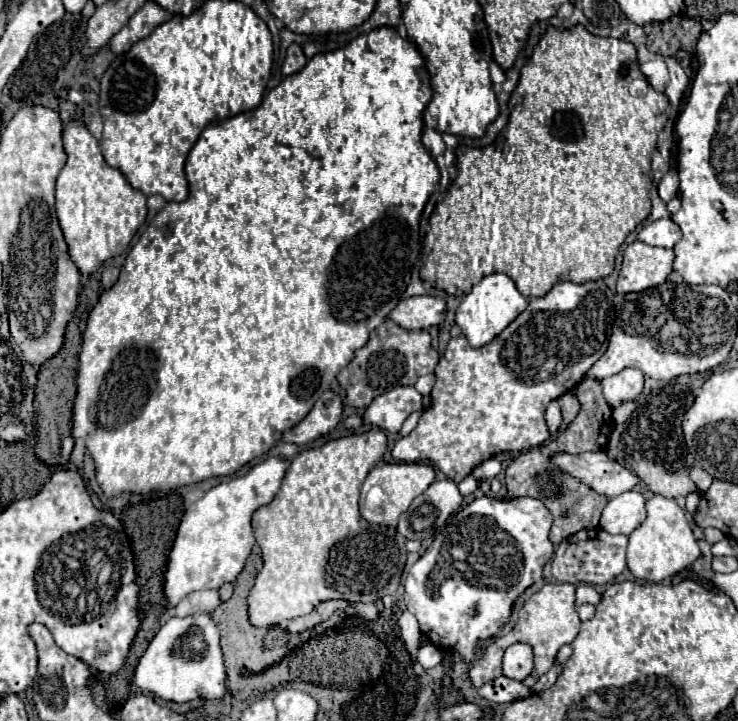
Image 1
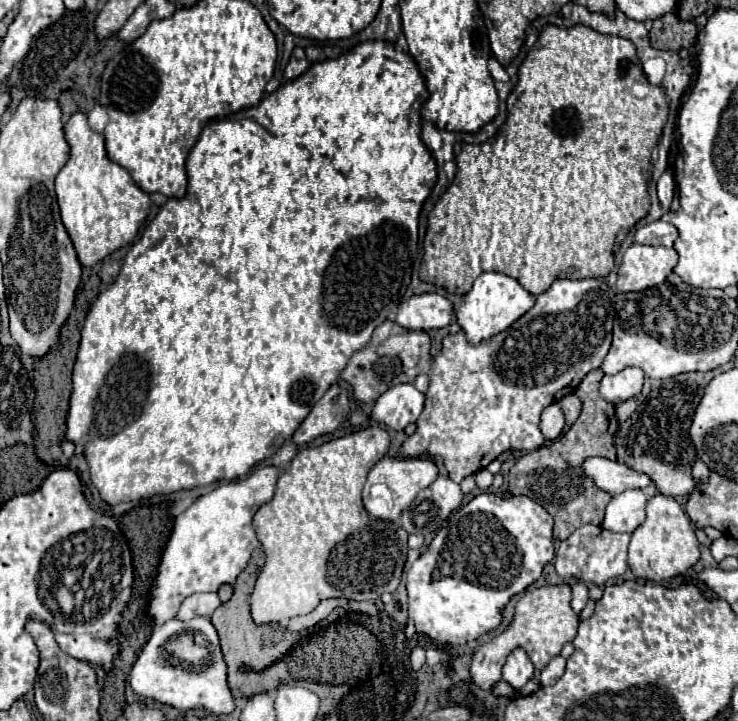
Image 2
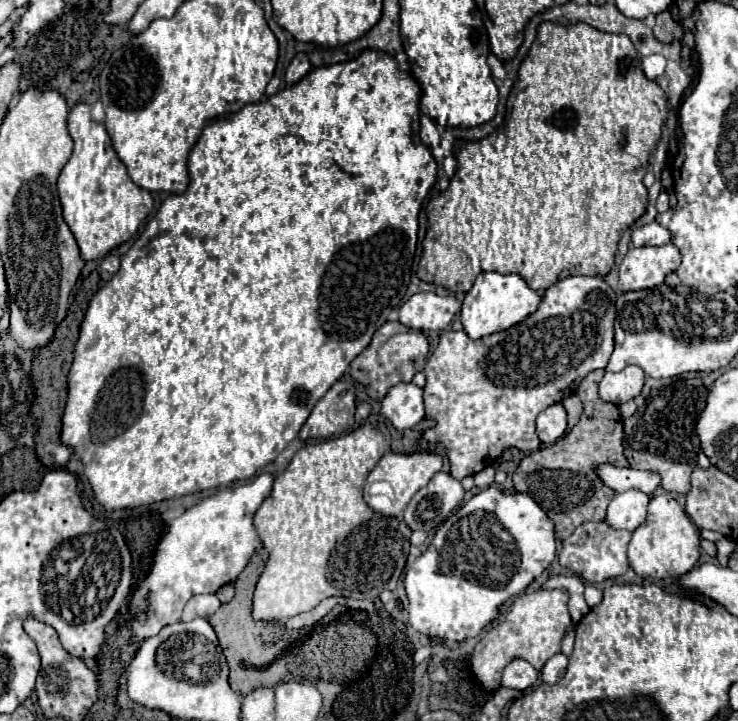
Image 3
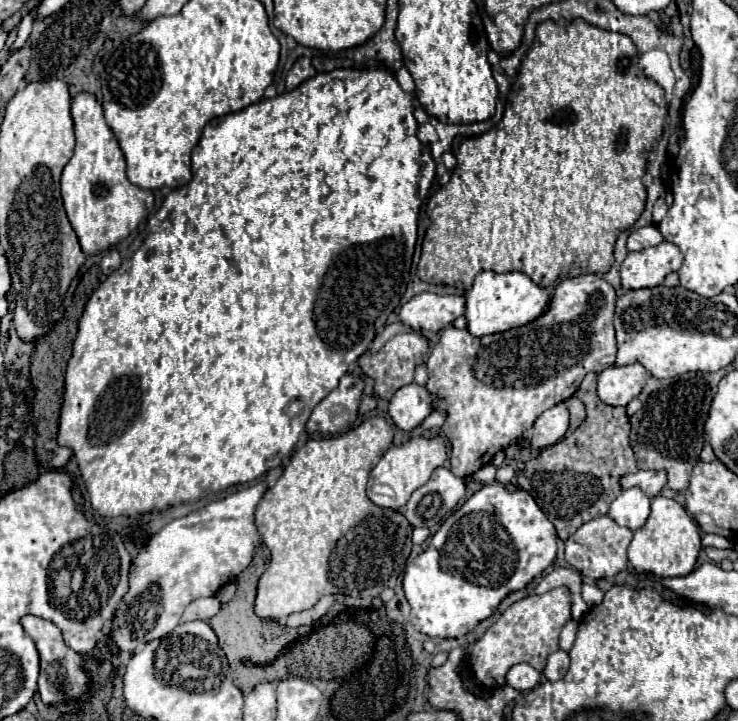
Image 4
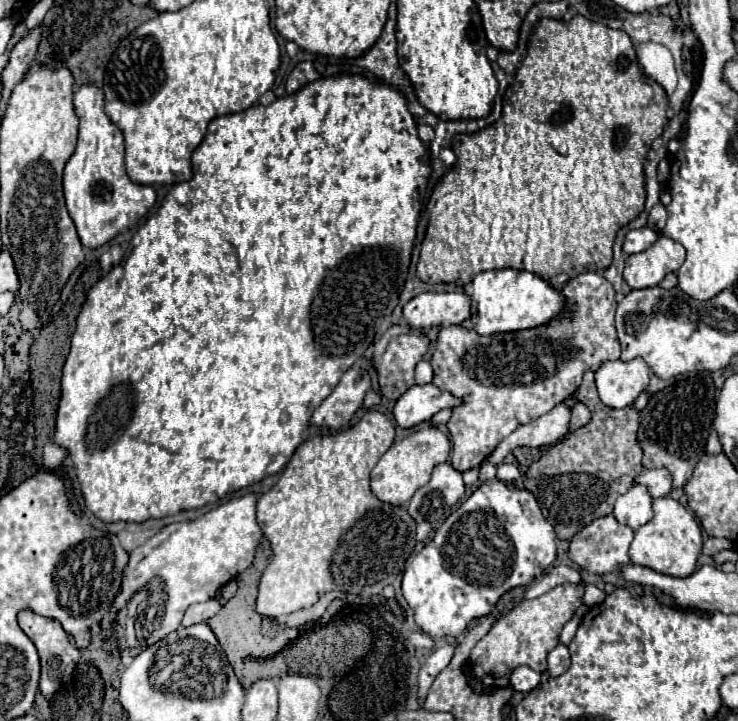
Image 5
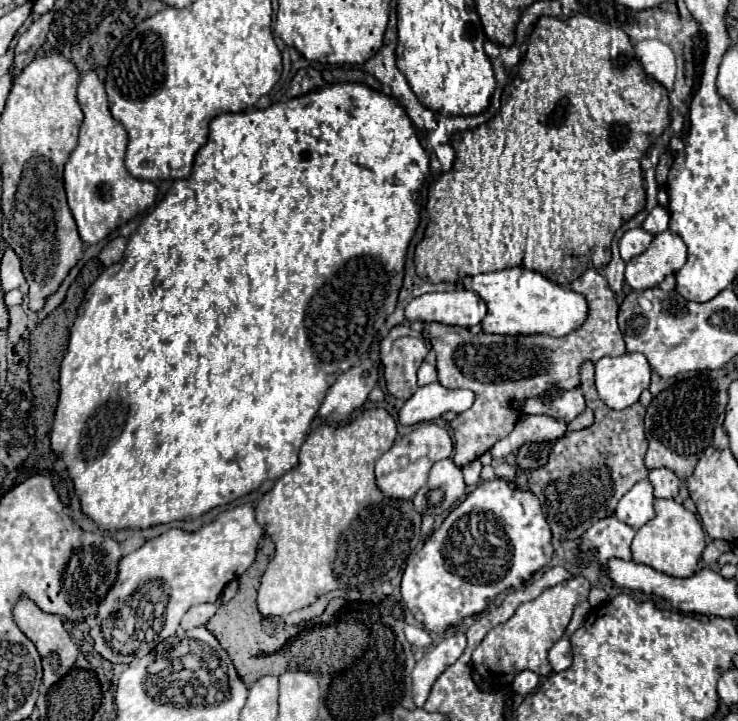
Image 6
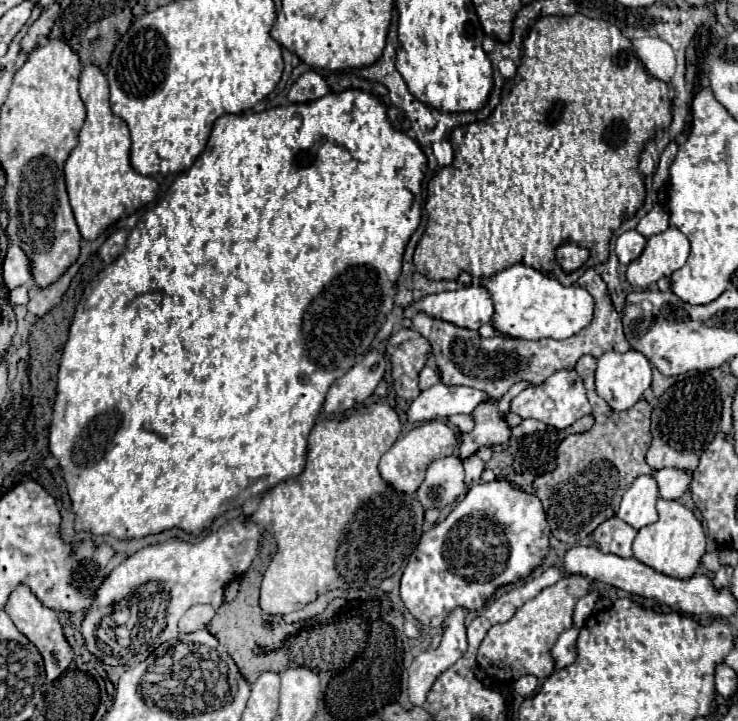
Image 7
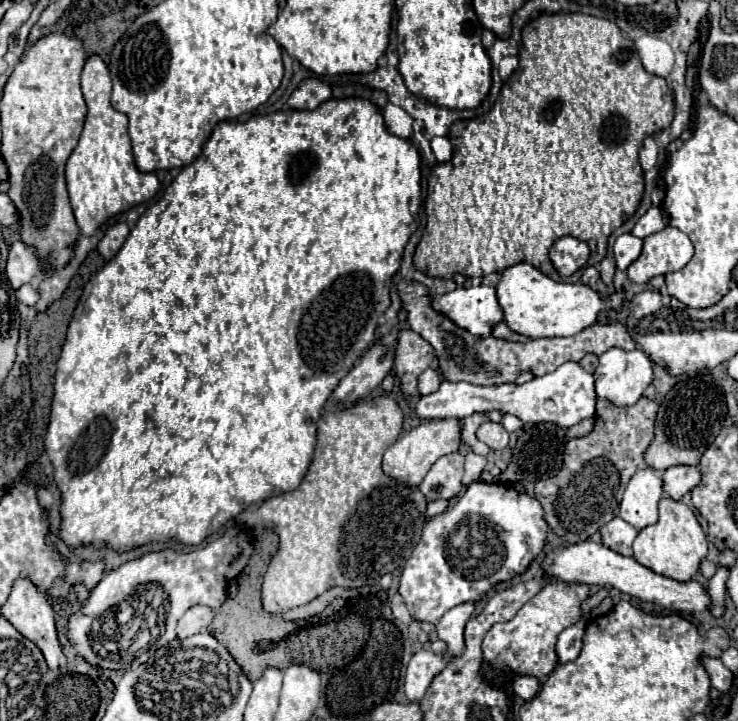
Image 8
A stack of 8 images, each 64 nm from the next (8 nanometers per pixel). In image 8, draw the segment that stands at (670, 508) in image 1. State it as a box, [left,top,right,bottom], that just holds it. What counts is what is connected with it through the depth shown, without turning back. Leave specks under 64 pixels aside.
[634,498,708,582]

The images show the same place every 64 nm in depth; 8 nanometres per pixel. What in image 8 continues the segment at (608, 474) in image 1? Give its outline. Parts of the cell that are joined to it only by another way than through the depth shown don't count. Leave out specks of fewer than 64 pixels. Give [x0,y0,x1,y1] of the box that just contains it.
[662,466,700,500]

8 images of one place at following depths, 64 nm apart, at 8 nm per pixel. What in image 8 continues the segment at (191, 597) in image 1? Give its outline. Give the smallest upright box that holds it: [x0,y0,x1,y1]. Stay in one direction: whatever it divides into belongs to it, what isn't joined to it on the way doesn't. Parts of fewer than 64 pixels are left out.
[178,606,214,640]

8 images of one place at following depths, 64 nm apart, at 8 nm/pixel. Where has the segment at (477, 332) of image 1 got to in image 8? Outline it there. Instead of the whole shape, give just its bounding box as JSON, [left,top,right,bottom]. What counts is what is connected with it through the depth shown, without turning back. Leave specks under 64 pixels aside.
[496,262,622,340]

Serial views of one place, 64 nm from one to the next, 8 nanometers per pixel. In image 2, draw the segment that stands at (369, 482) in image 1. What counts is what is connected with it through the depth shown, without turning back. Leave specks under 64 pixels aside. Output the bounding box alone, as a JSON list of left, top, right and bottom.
[362,456,438,524]

